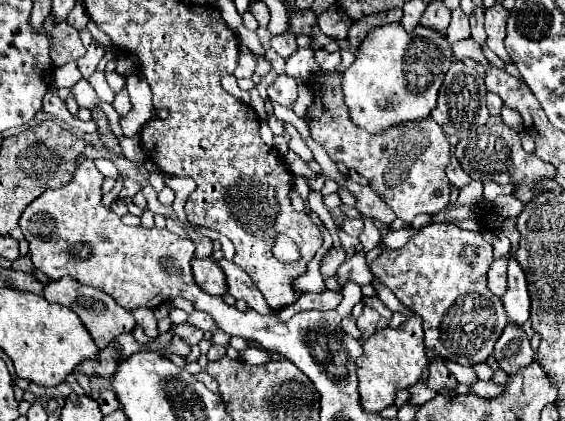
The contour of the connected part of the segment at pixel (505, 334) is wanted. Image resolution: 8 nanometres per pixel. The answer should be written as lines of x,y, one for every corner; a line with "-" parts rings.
508,323
494,345
494,357
502,371
514,375
514,371
530,365
534,361
534,351
530,347
530,339
522,331
522,327

